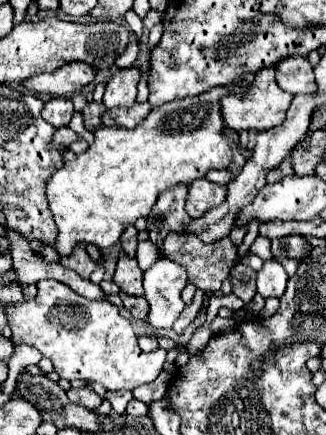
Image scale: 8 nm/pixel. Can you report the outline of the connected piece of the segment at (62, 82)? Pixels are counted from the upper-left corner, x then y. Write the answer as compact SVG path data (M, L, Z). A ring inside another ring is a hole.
M69 62L51 74L35 74L33 78L23 80L23 86L37 94L67 96L81 92L95 78L95 70L85 62Z

